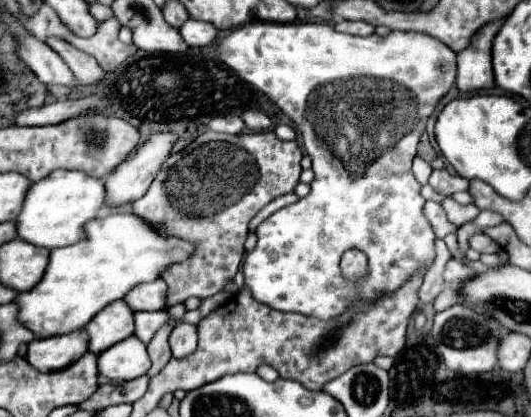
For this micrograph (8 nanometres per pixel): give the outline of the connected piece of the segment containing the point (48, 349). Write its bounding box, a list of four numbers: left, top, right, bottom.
[25,331,87,373]

